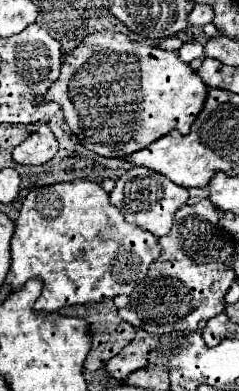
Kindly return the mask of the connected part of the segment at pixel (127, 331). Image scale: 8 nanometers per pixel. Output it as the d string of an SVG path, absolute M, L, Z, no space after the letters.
M113 300L69 306L59 314L75 316L87 322L91 350L85 364L105 364L111 356L119 354L121 348L127 346L135 336L135 328L117 316L117 306L113 304Z

